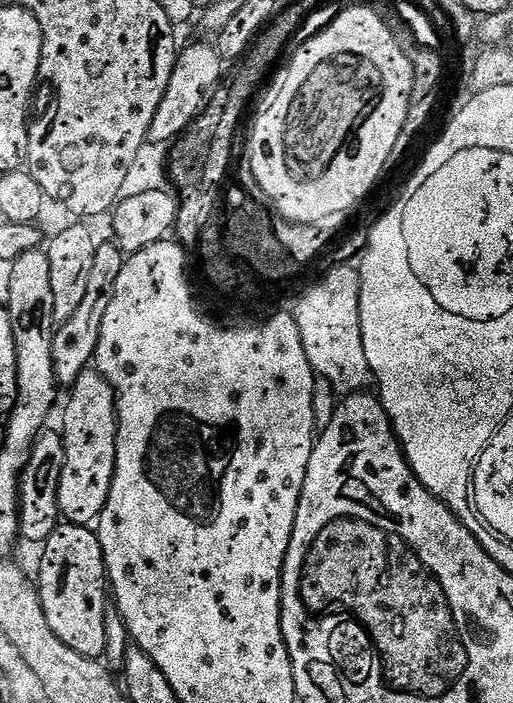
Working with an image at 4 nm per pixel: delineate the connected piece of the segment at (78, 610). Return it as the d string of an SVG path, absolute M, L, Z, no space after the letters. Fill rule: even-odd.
M64 522L44 541L42 551L38 591L50 630L54 630L70 650L78 650L78 654L91 660L100 660L106 650L106 606L110 602L110 585L99 535L91 527Z

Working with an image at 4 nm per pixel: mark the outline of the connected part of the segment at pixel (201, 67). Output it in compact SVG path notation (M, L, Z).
M198 42L186 49L184 47L177 55L174 70L171 72L170 84L167 92L159 103L158 111L154 114L148 131L148 141L152 143L171 143L185 131L200 115L207 103L208 95L221 83L223 79L219 51L212 45Z

